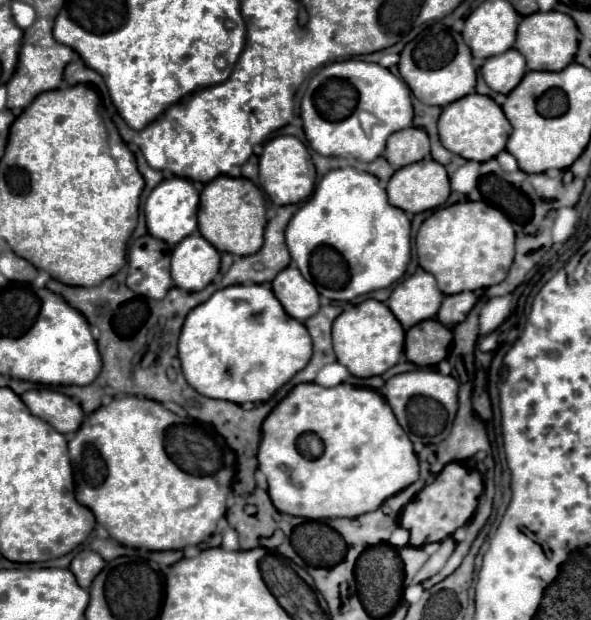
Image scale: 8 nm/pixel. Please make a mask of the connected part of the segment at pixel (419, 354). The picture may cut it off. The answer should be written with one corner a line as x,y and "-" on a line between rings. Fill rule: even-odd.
437,319
421,321
405,335
405,355
419,367
437,365
443,361
451,347
451,331

